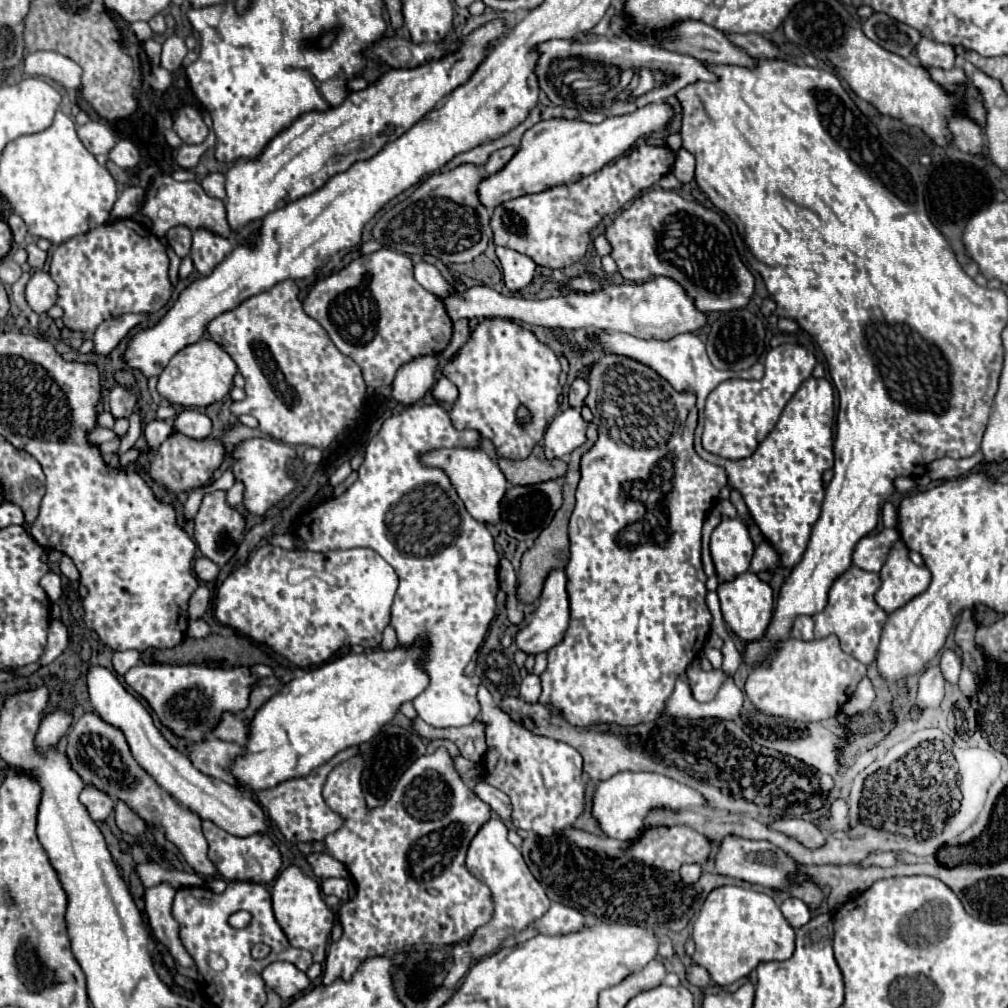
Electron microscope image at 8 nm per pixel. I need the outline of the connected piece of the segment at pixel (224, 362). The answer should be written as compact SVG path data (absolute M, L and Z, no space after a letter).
M200 339L198 343L184 347L170 359L170 363L164 367L162 375L158 377L158 393L164 399L168 399L172 405L208 407L210 403L222 401L230 393L236 371L238 369L234 365L234 361L218 343L214 343L210 339Z

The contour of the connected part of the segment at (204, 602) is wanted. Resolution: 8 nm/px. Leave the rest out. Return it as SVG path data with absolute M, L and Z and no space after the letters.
M200 585L200 587L192 593L192 597L190 597L188 617L190 617L190 619L200 619L200 617L206 613L208 603L210 603L210 593L208 593L208 589L206 589L204 585Z

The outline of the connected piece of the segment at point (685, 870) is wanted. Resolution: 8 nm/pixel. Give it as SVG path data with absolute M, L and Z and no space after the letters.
M682 865L680 875L682 875L682 881L684 881L684 883L692 885L692 883L696 883L696 881L700 879L702 867L700 867L700 865Z

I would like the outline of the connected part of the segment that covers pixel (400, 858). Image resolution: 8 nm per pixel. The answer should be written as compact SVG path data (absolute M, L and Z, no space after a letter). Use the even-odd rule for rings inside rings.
M440 747L440 749L434 751L432 755L422 755L422 757L418 757L418 759L402 773L402 777L398 779L398 783L396 783L396 787L394 787L390 799L388 799L382 807L374 807L374 809L367 807L362 791L360 776L363 771L363 766L362 758L360 755L356 755L352 757L352 759L348 759L348 761L340 763L340 765L330 773L330 777L326 779L326 785L324 785L324 799L326 799L328 807L330 807L332 811L336 811L336 813L344 819L344 825L342 825L338 831L330 833L330 835L324 839L326 851L328 851L334 859L338 859L338 861L342 861L342 863L346 865L346 869L350 871L350 875L352 875L352 879L354 879L354 883L356 883L356 897L350 899L350 901L344 905L346 909L340 909L340 923L342 923L342 927L344 927L344 933L342 933L342 937L340 937L336 943L332 943L330 949L328 949L326 963L324 963L324 971L322 971L322 983L324 983L324 985L330 985L330 983L336 981L338 977L340 977L340 979L350 979L352 973L354 973L354 969L358 969L358 965L360 965L366 957L384 955L384 953L388 953L388 951L396 951L396 949L404 949L404 947L412 947L412 945L452 945L452 943L456 943L456 941L460 941L460 939L472 935L478 927L486 925L486 923L492 919L492 913L494 913L492 893L490 893L488 885L484 885L482 881L478 881L476 877L472 877L472 875L468 873L468 869L466 869L466 863L464 863L470 841L474 839L474 835L478 833L478 829L492 817L492 813L490 813L492 809L490 809L488 803L484 803L484 801L472 791L472 787L466 787L466 783L460 779L460 775L458 775L456 769L454 769L452 755L450 755L444 747ZM404 817L408 819L408 859L406 859L406 839L404 839L404 837L406 837L406 831L404 831L404 823L402 823Z

